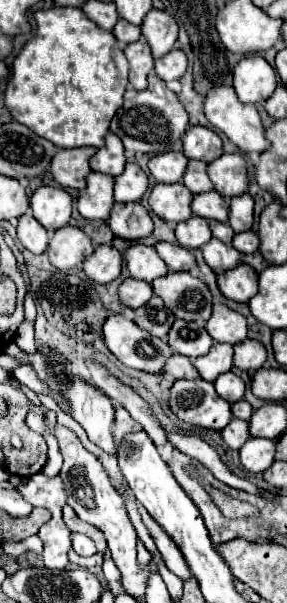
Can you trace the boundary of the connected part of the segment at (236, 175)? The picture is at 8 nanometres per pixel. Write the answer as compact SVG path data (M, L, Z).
M223 153L215 161L211 161L207 165L207 175L213 181L215 191L219 191L227 199L247 193L247 167L239 153Z

